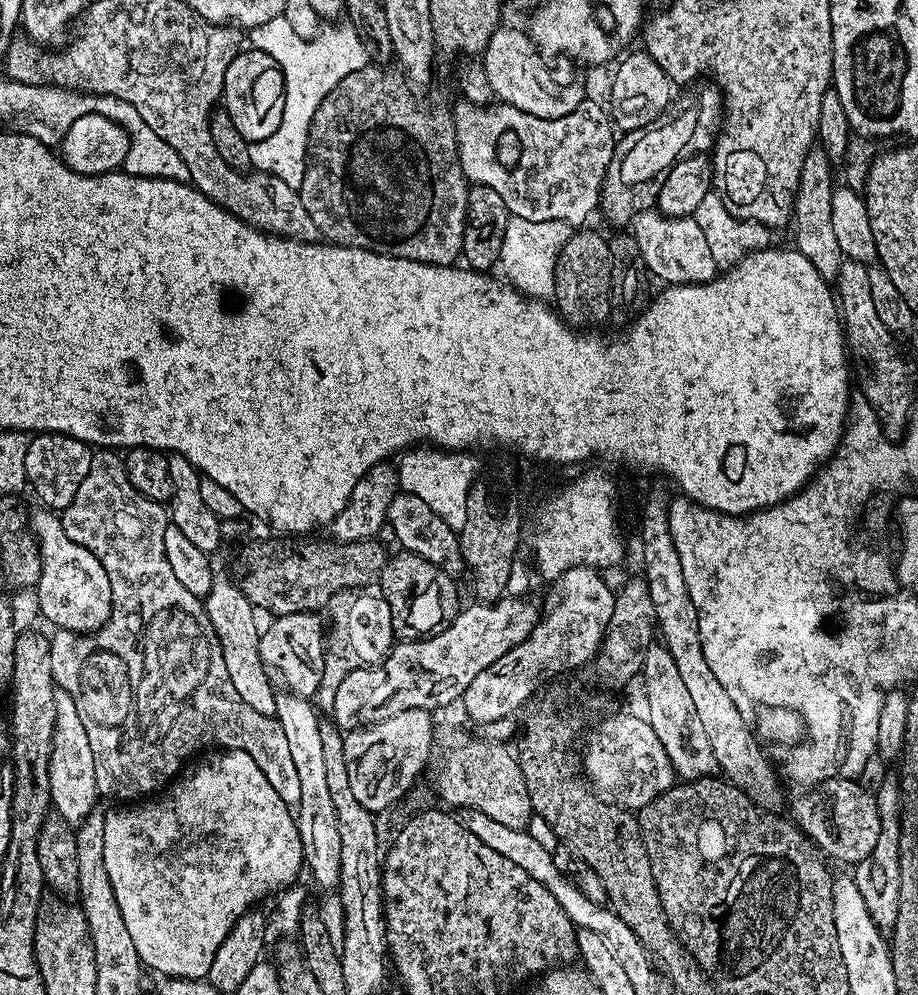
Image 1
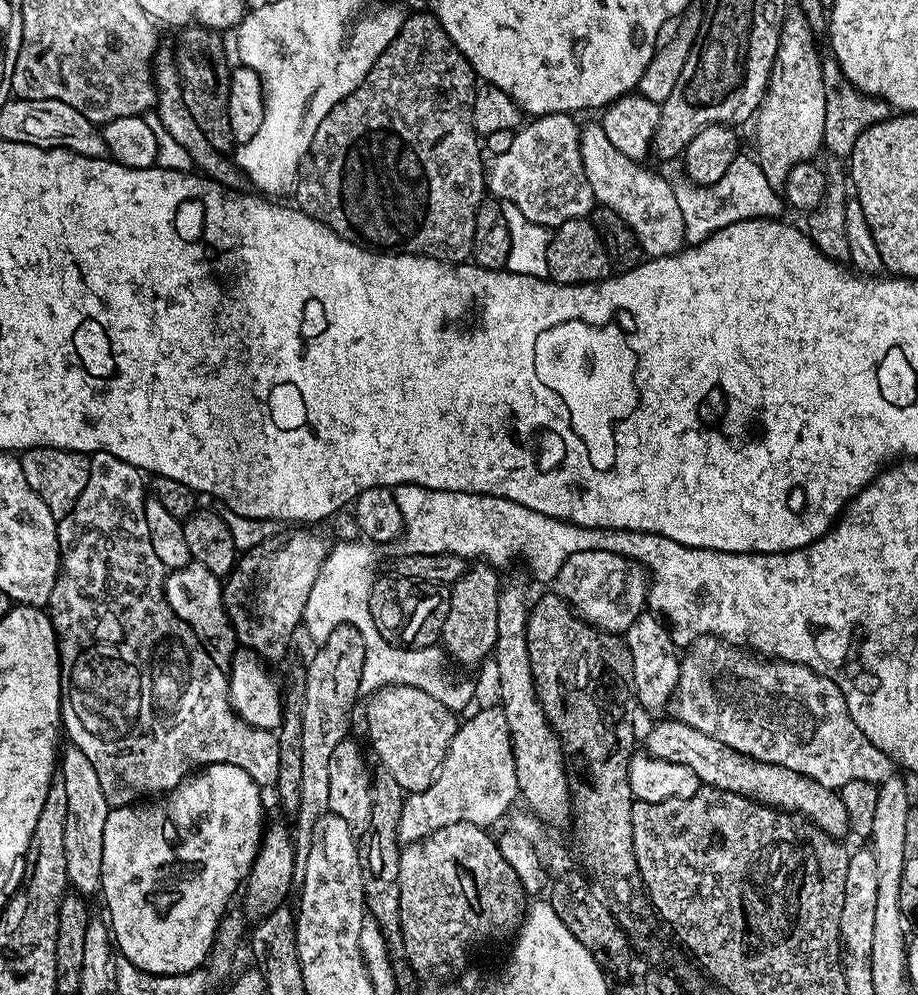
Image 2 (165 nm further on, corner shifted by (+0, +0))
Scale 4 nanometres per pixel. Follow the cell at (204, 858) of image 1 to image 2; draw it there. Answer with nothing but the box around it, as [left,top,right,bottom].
[100,764,264,976]

